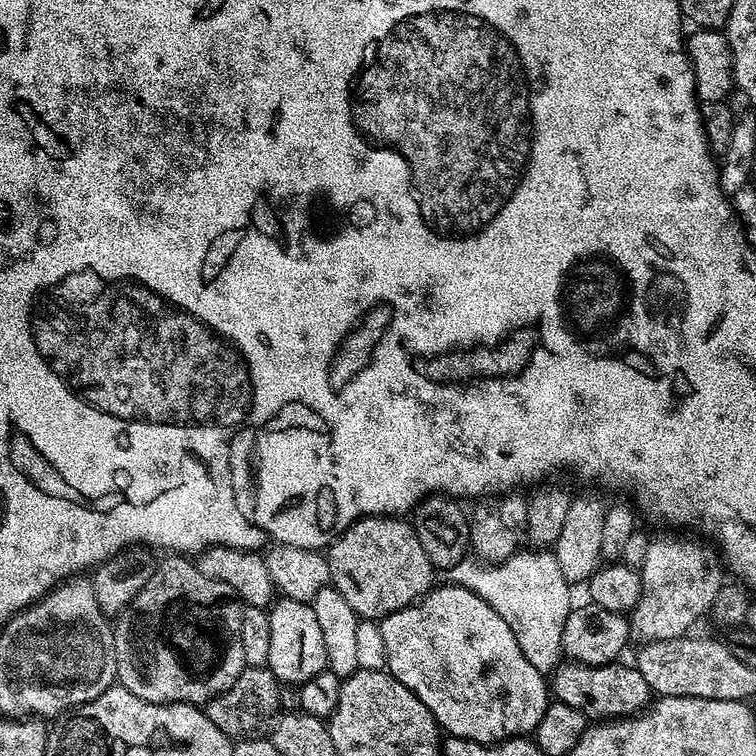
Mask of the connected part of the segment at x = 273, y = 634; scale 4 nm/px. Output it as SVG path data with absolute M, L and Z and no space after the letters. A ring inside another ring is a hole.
M280 598L271 605L268 617L270 658L267 667L275 674L281 685L299 686L314 678L314 674L327 669L326 642L322 642L322 626L318 626L318 618L311 604Z

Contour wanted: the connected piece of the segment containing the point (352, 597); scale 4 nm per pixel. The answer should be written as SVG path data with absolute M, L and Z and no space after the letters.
M366 516L350 525L337 540L332 541L326 549L326 555L332 575L331 587L336 588L342 594L342 598L350 602L350 610L354 610L356 615L365 621L379 622L398 610L409 608L410 605L423 600L434 587L434 569L430 558L426 558L426 550L422 550L418 534L404 518Z

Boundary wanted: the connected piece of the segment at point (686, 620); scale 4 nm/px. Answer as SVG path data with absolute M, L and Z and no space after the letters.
M684 536L651 539L646 560L639 569L642 594L628 616L631 641L645 645L650 641L677 640L711 611L714 598L718 598L726 583L721 561L713 549L712 552L706 545Z

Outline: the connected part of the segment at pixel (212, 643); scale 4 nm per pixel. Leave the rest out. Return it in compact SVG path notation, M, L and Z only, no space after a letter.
M168 554L165 557L165 560L161 559L157 563L150 582L146 582L146 586L142 586L142 590L136 595L134 602L129 604L115 621L116 679L119 687L130 690L130 694L142 698L148 704L194 704L203 706L218 694L230 690L230 686L234 686L234 682L238 682L238 674L244 672L246 665L242 658L242 614L245 605L236 597L235 590L226 586L226 582L206 578L206 574L202 574L202 570L198 570L195 563L187 555Z

